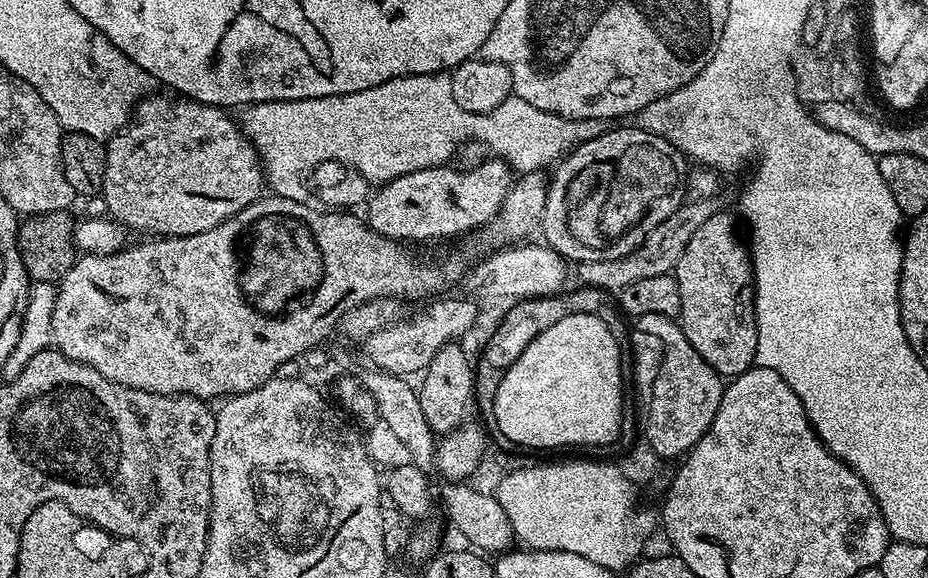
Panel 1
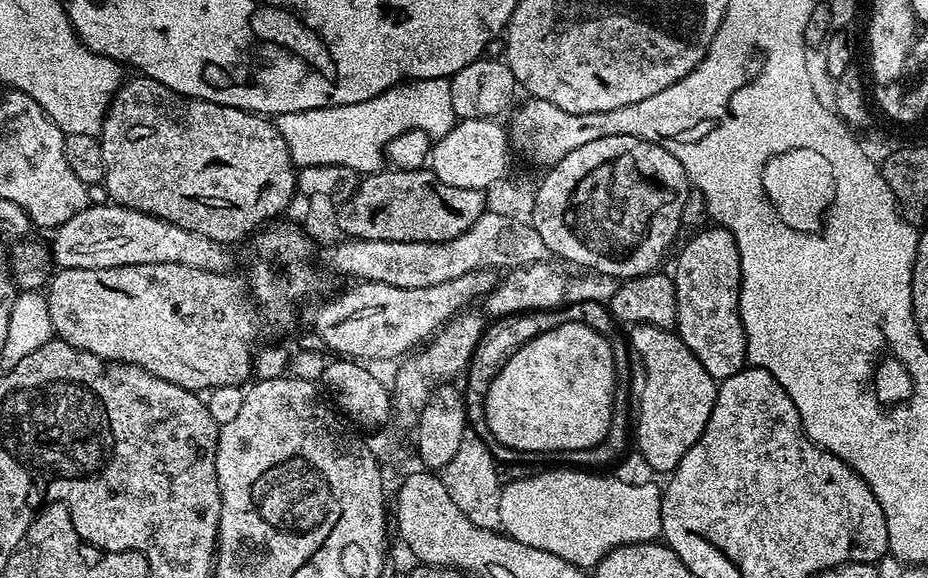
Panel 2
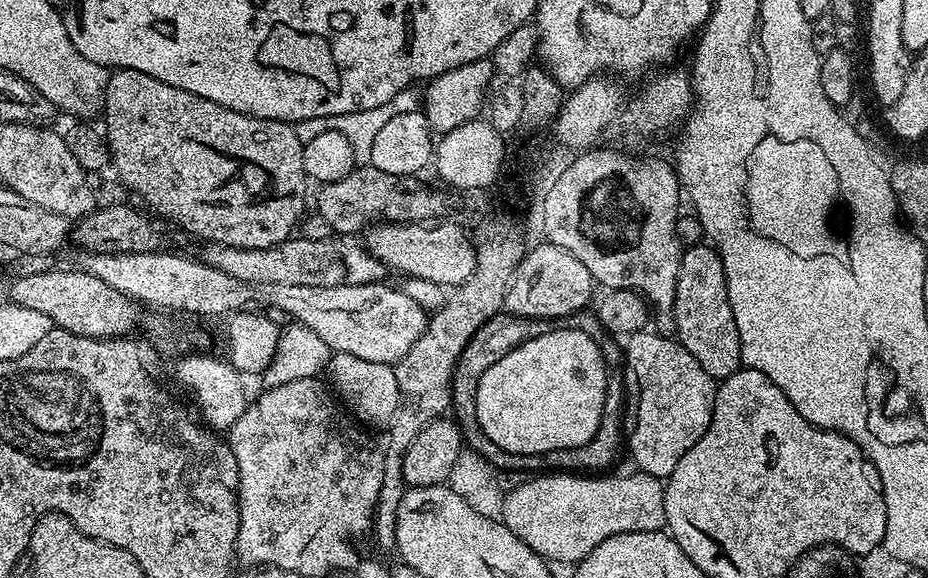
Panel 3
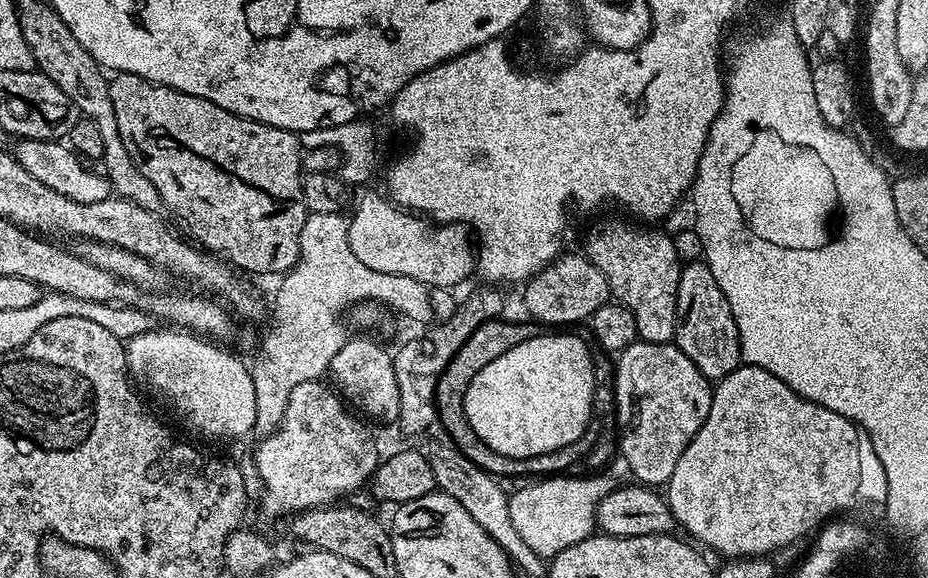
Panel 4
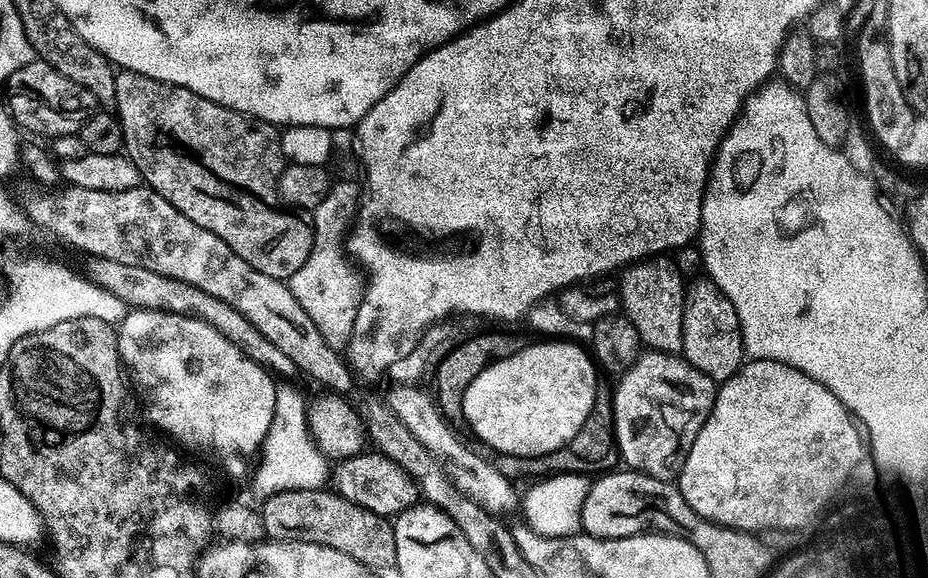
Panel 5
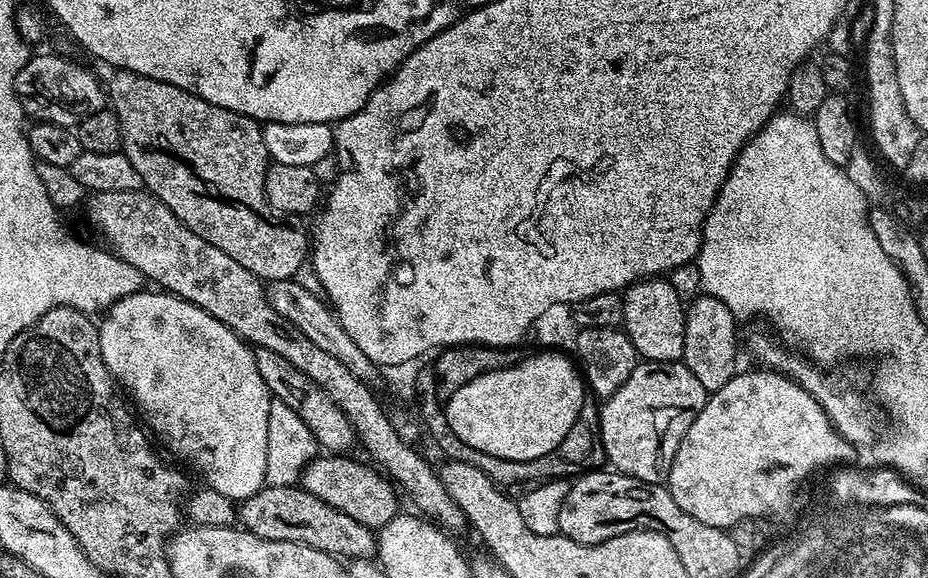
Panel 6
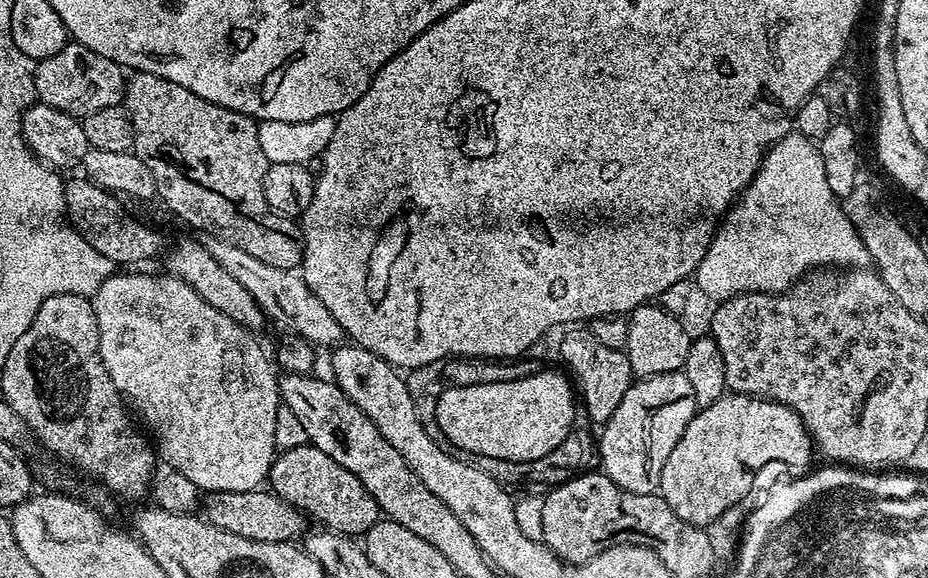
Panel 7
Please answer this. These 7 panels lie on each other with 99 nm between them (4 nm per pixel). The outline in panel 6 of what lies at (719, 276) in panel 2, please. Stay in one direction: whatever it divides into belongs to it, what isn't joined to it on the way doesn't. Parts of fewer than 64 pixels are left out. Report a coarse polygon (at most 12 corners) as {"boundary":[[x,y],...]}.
{"boundary":[[718,298],[687,305],[684,358],[711,394],[736,368],[738,318]]}

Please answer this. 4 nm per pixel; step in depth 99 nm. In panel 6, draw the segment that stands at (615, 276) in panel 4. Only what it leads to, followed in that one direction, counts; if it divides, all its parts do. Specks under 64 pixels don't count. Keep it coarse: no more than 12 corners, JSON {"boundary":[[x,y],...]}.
{"boundary":[[668,278],[623,289],[641,361],[683,361],[685,301]]}

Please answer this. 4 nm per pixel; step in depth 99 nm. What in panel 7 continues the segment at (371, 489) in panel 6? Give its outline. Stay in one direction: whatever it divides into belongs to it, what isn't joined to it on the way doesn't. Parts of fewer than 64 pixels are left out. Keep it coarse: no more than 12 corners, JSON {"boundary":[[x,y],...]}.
{"boundary":[[304,443],[273,459],[267,483],[329,532],[380,523],[370,490]]}

